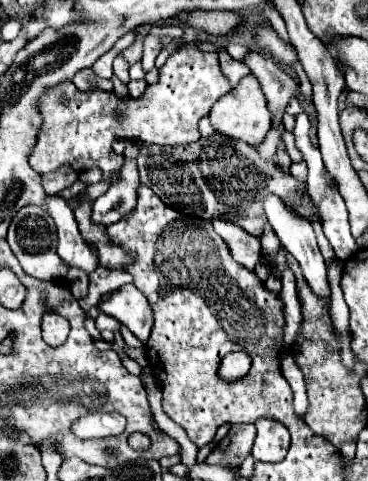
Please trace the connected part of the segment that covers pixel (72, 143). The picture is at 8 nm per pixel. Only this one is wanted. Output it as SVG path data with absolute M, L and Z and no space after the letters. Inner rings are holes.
M190 42L174 52L160 68L158 84L148 86L146 94L138 100L120 102L112 92L102 90L82 92L72 82L64 82L56 88L46 90L46 94L40 98L44 124L38 134L36 148L30 154L30 166L38 174L54 172L64 162L78 172L98 166L104 178L116 174L112 178L114 182L118 180L118 172L122 168L122 156L114 154L112 150L114 140L140 140L144 144L158 146L196 142L200 138L200 118L204 118L214 102L218 102L232 88L218 68L218 54L202 52L196 44L198 42ZM60 96L66 96L68 102L62 104ZM120 114L124 114L126 118L122 120Z

